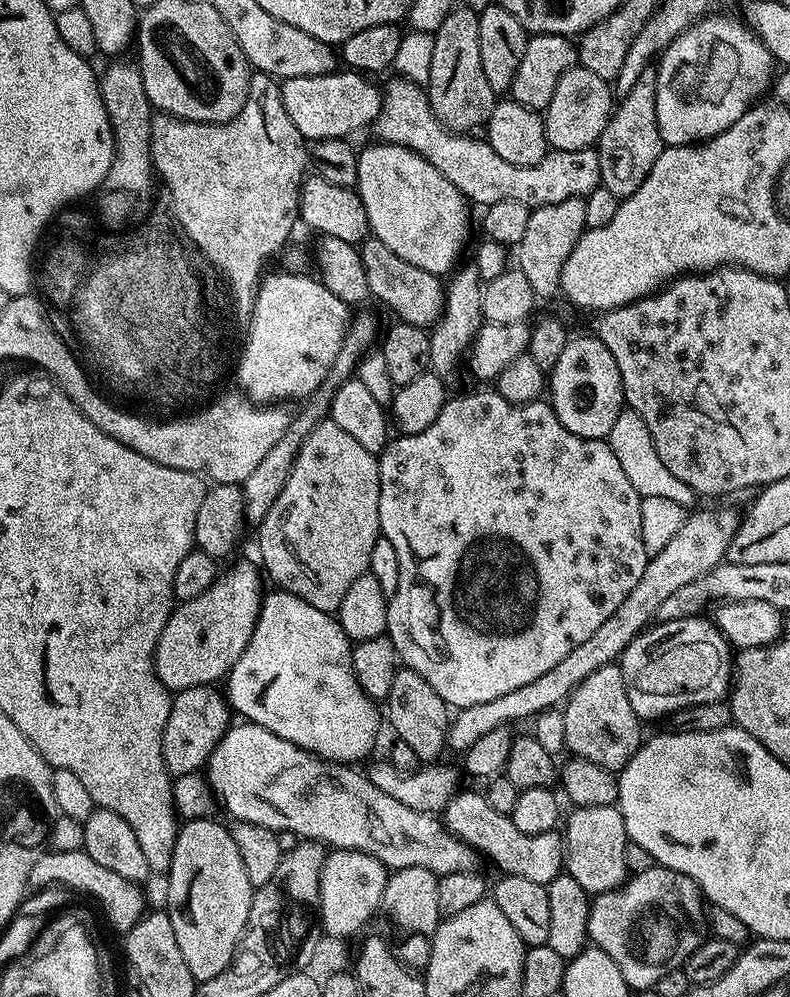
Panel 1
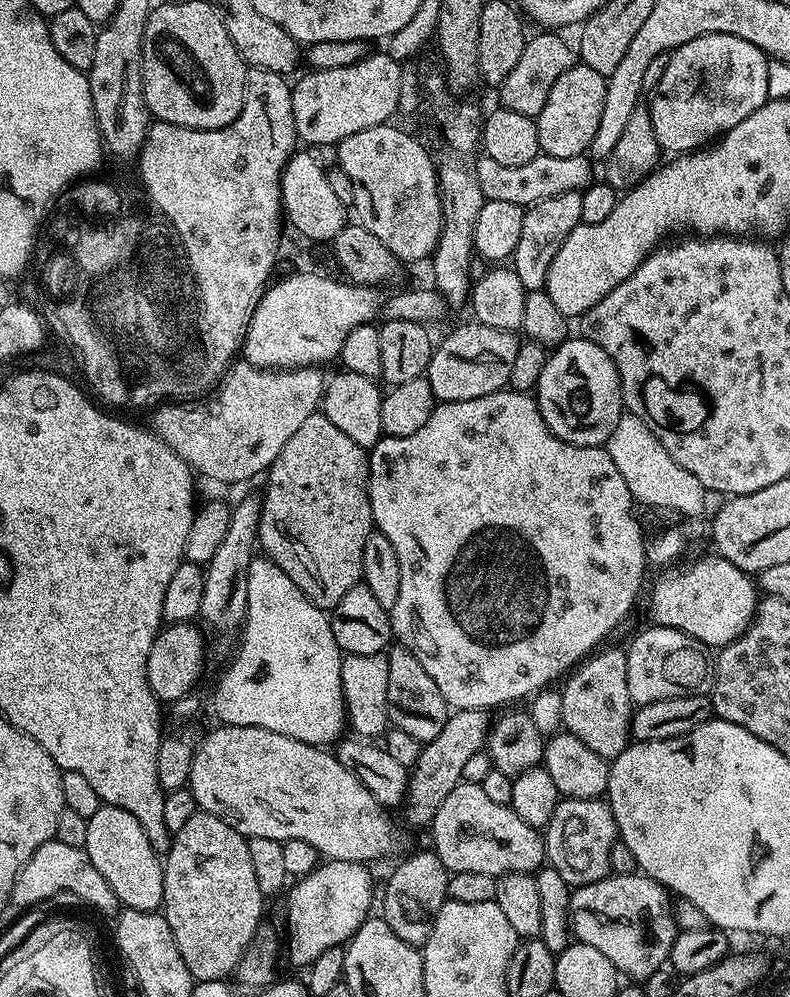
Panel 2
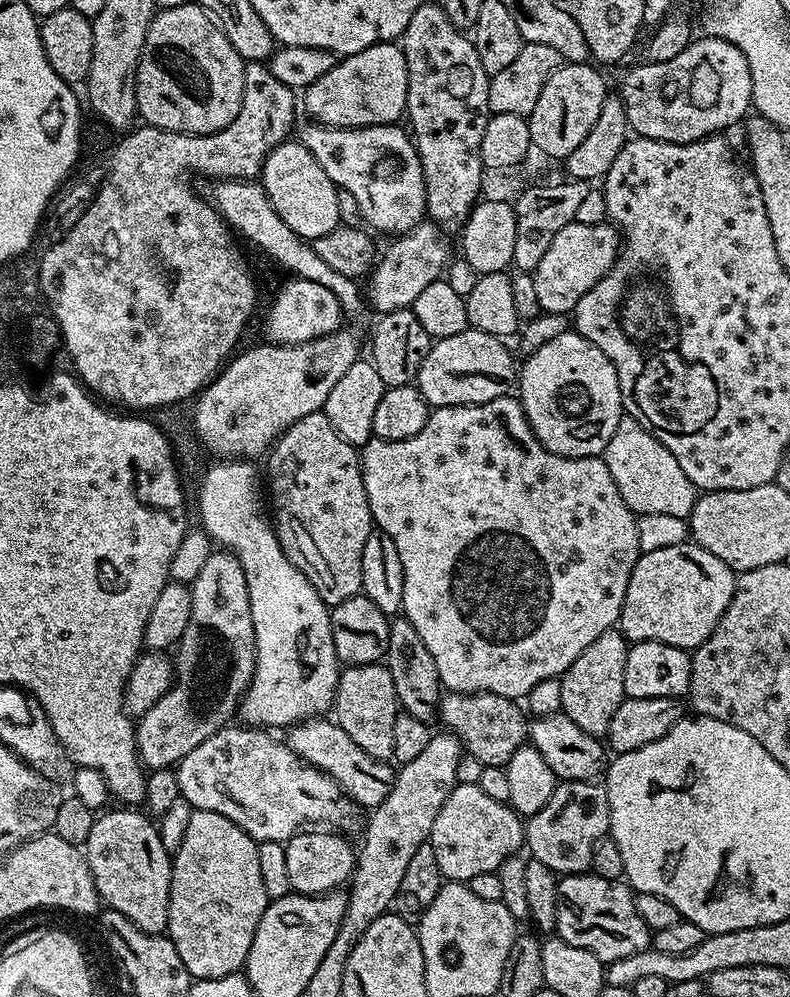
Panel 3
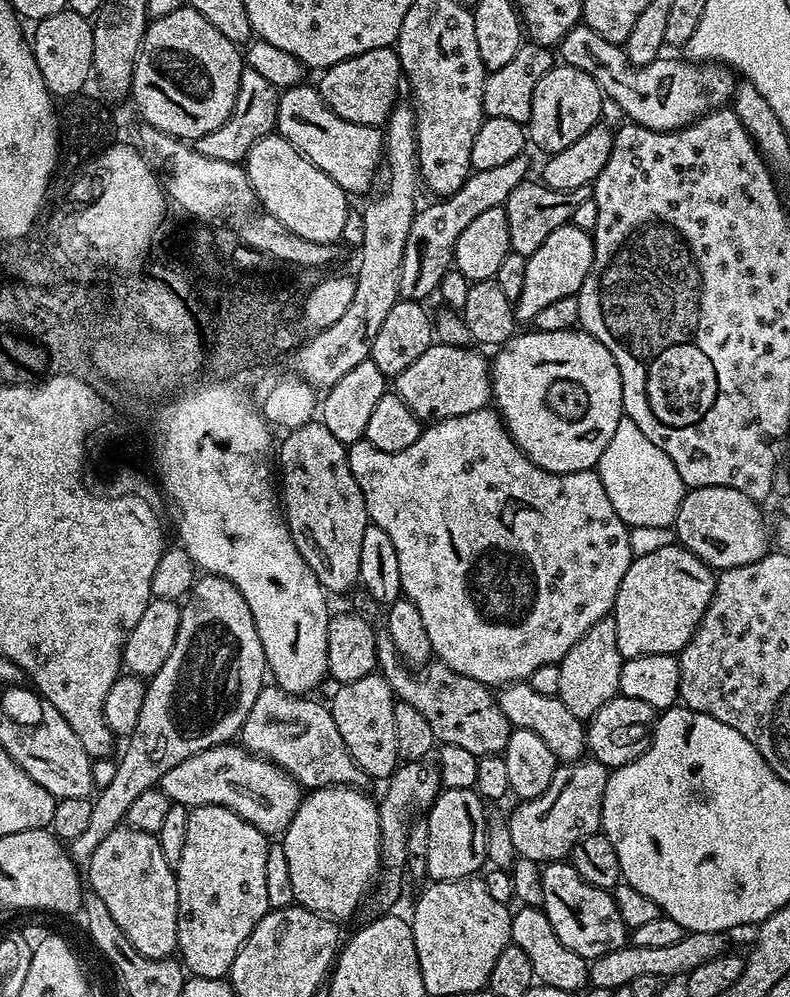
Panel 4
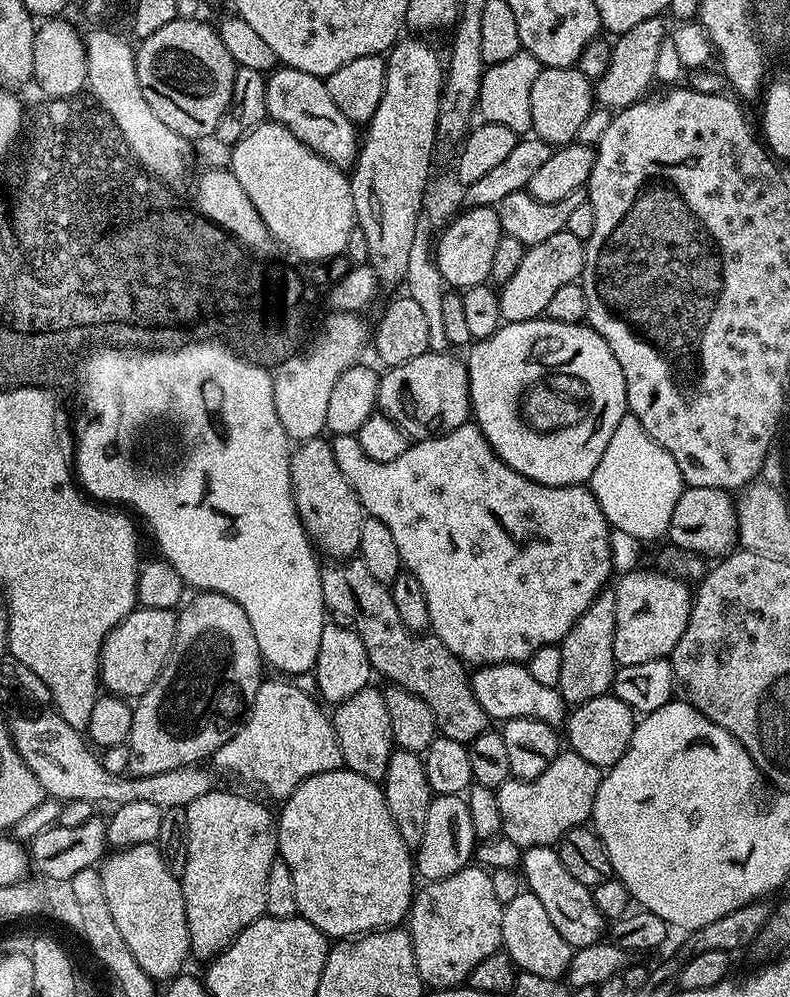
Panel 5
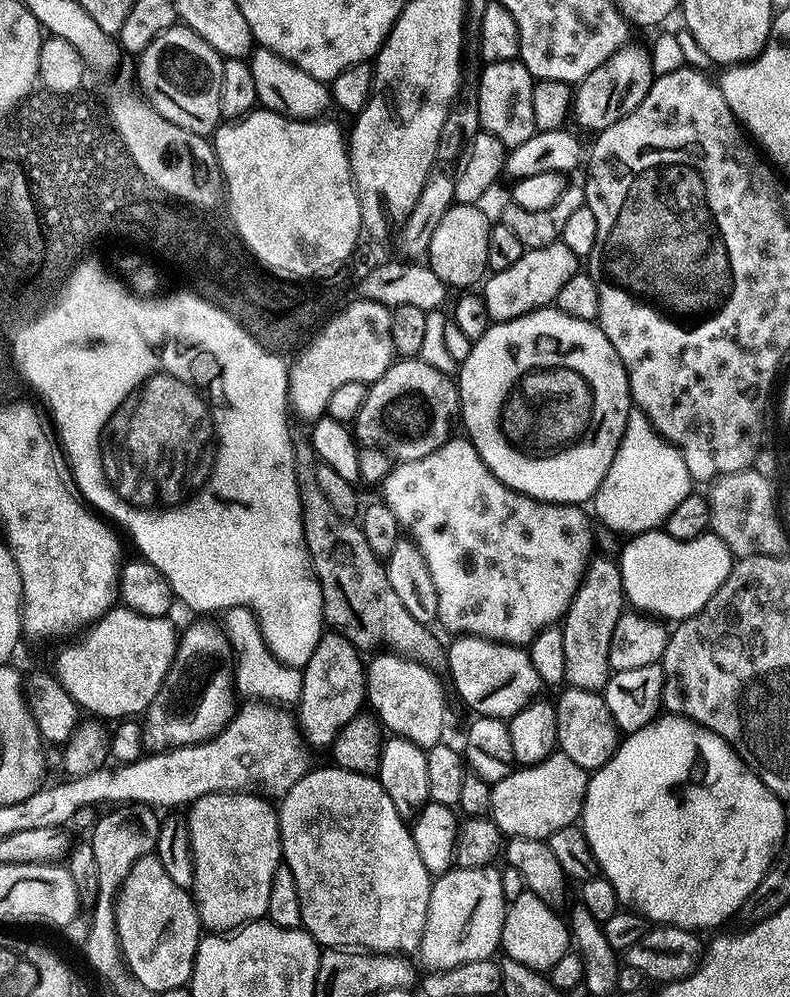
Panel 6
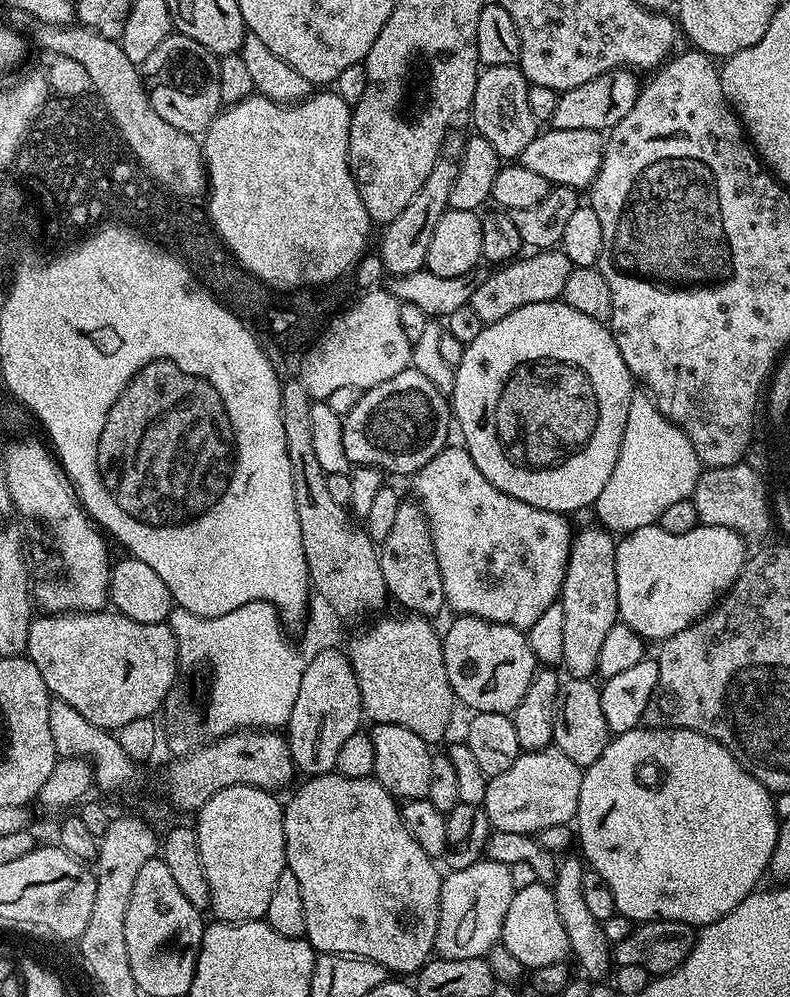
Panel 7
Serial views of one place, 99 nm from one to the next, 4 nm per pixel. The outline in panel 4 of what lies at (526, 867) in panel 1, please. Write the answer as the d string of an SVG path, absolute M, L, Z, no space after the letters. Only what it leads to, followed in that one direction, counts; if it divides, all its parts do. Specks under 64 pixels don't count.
M471 788L443 789L432 802L426 814L428 815L426 817L428 844L425 854L426 876L431 881L469 879L472 875L481 871L480 866L488 858L488 853L485 850L485 807L483 799L477 795L475 789Z

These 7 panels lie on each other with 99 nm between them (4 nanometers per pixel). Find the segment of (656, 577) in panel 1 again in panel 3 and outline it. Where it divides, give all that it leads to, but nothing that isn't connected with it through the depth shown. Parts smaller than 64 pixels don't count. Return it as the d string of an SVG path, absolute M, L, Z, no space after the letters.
M440 730L432 735L430 742L426 742L418 758L399 765L390 794L386 794L380 805L367 813L364 845L356 852L356 863L346 888L346 908L383 910L385 913L395 905L410 858L420 846L429 843L434 818L457 786L456 774L461 755L460 739L447 730Z

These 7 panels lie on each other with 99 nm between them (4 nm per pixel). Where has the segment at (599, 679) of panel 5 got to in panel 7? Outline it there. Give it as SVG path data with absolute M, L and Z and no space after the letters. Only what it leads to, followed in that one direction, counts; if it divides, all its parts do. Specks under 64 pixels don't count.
M603 526L584 528L572 537L572 549L564 571L558 603L562 606L562 654L567 675L588 678L595 673L598 654L606 634L618 622L618 582L616 581L617 537Z

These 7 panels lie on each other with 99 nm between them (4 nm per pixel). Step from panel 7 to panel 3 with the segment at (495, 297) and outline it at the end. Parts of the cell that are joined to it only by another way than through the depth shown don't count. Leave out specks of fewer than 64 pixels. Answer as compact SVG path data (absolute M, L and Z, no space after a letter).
M575 222L562 226L550 241L542 262L538 262L536 271L531 273L540 311L571 313L577 302L612 269L620 255L621 239L619 231L608 222L598 226L582 226Z

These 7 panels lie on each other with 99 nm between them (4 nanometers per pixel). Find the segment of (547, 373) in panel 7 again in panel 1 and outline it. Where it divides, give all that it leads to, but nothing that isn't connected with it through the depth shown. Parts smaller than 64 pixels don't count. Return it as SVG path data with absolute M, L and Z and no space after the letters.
M592 334L580 336L577 340L576 337L569 339L566 350L562 350L558 362L550 370L546 388L550 396L552 392L550 403L558 422L562 422L562 426L566 426L570 434L578 434L582 438L607 438L610 426L614 426L614 418L618 418L625 407L618 362L614 362L614 354L610 354L603 342Z

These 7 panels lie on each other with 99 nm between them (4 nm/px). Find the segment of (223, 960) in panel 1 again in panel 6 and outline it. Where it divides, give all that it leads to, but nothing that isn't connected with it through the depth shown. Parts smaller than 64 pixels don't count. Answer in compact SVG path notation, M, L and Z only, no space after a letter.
M211 792L192 801L186 815L194 862L190 895L196 901L201 925L212 934L231 934L252 920L265 919L270 902L270 882L274 878L274 870L278 870L282 863L280 818L273 801L245 792Z

